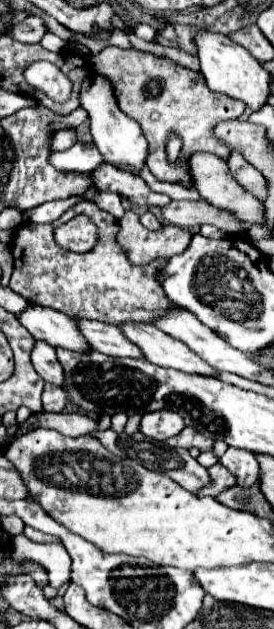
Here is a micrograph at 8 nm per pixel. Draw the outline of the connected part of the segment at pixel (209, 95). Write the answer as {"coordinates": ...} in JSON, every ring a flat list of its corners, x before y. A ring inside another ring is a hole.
{"coordinates":[[108,46,96,56,92,56,92,66,94,70,98,70,100,74,106,74,114,82,114,92,116,92,120,110,142,126,142,132,148,140,146,164,158,180,178,182,184,188,192,188,188,158,194,152,212,152,212,154,218,154,222,160,230,158,228,146,216,138,214,128,218,122,240,118,246,104,226,94,212,92,206,86,200,72,182,68,180,64,168,58,158,58,142,50,122,50,116,46],[172,134,182,140,182,150,176,162,168,162,168,156,164,150]]}

